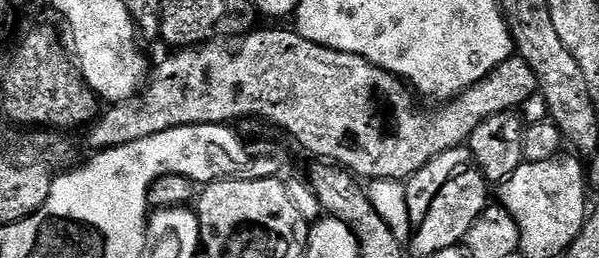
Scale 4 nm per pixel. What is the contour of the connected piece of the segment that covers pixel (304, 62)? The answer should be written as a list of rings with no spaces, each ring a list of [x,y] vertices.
[[[266,28],[263,32],[259,30],[251,30],[243,35],[233,38],[219,38],[209,41],[205,44],[199,44],[197,48],[184,48],[175,51],[174,56],[170,56],[162,65],[153,69],[152,75],[149,77],[148,86],[143,87],[138,95],[133,96],[130,100],[123,100],[122,103],[116,104],[106,109],[98,116],[92,124],[89,125],[86,140],[91,144],[91,149],[101,150],[103,148],[115,148],[116,146],[124,146],[130,142],[136,142],[142,138],[148,138],[152,134],[160,134],[164,130],[172,130],[180,126],[192,126],[193,124],[224,124],[229,125],[230,120],[242,120],[245,116],[259,116],[262,120],[267,120],[270,124],[275,124],[278,128],[283,128],[300,147],[306,152],[311,152],[314,156],[323,156],[326,162],[333,162],[335,165],[341,166],[343,169],[349,170],[355,177],[363,178],[367,176],[367,181],[373,180],[394,180],[406,182],[410,177],[416,175],[426,163],[432,162],[437,155],[444,154],[445,151],[451,151],[454,148],[463,147],[469,141],[472,130],[476,130],[476,126],[480,126],[480,122],[484,122],[488,118],[492,118],[492,114],[500,114],[511,110],[521,109],[522,104],[528,101],[528,98],[539,92],[538,80],[535,70],[528,62],[521,59],[517,54],[504,61],[504,63],[494,71],[491,76],[486,77],[473,88],[469,88],[467,92],[463,92],[457,97],[443,112],[434,112],[431,116],[421,116],[418,113],[418,108],[414,105],[416,96],[413,91],[397,76],[391,72],[386,72],[382,68],[378,68],[372,62],[368,62],[363,56],[356,54],[348,54],[340,50],[332,50],[328,46],[320,46],[316,42],[308,42],[308,38],[304,38],[296,30],[290,32],[286,28]]]

